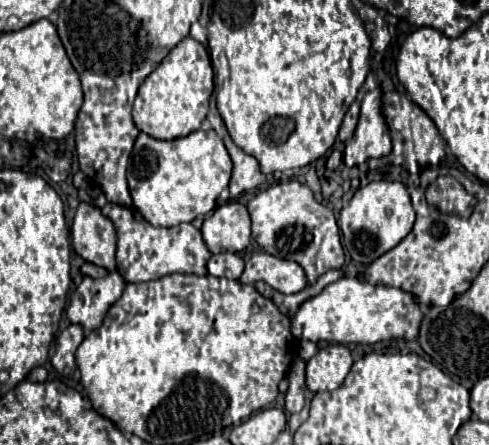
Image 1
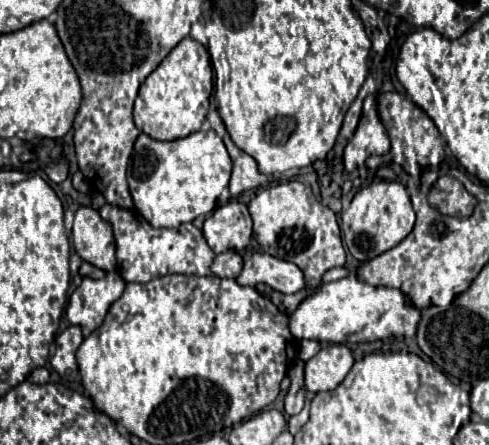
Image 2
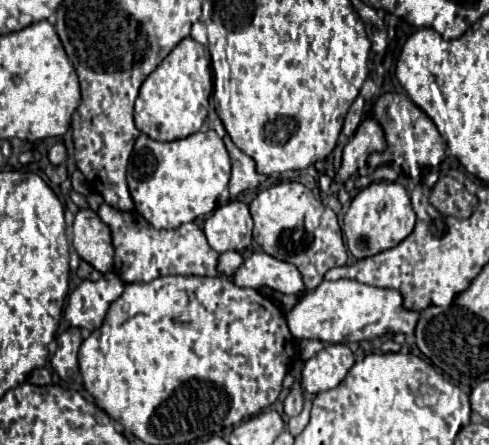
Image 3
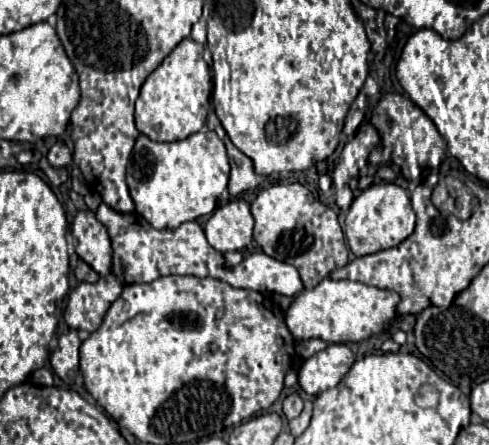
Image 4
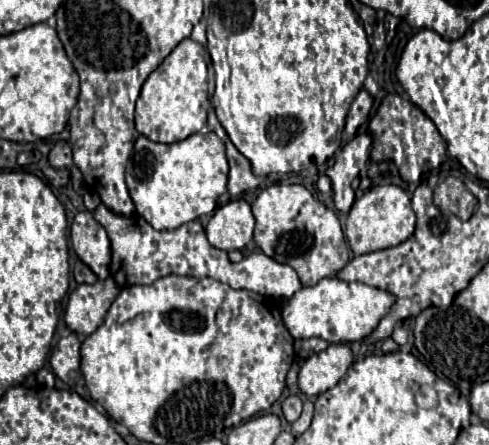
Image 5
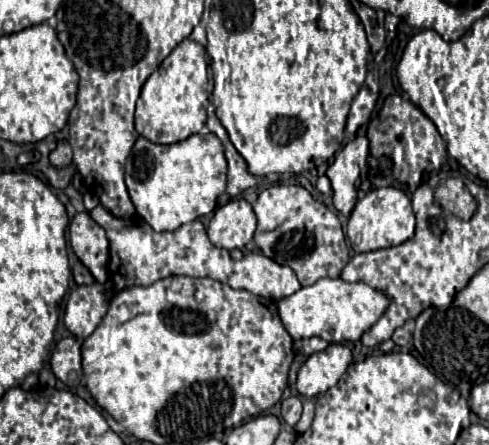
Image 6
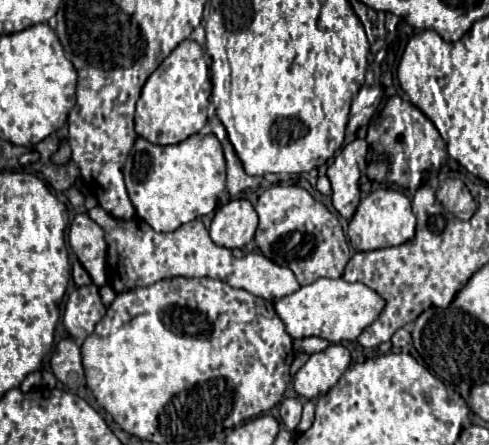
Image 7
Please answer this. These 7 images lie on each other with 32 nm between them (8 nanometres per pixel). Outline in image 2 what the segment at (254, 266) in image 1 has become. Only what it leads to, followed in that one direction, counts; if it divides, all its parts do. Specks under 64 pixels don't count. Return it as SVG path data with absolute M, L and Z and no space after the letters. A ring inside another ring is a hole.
M254 252L250 260L246 260L236 282L242 286L264 282L282 294L294 294L306 286L304 274L294 262L274 258L266 252Z

